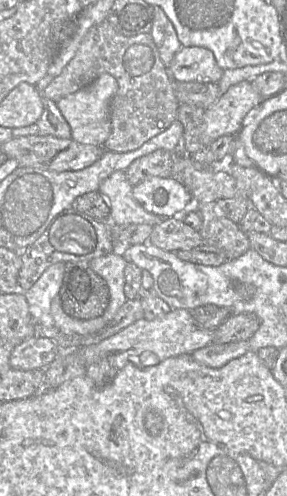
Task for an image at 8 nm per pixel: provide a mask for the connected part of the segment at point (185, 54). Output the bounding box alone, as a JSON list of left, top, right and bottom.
[170,46,224,83]

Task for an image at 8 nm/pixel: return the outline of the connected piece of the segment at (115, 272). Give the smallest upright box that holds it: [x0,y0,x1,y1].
[89,252,127,309]

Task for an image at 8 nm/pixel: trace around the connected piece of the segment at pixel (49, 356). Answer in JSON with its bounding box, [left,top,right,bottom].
[10,335,58,370]

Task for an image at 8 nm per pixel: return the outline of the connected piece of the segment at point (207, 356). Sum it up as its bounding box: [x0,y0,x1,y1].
[191,341,249,368]

